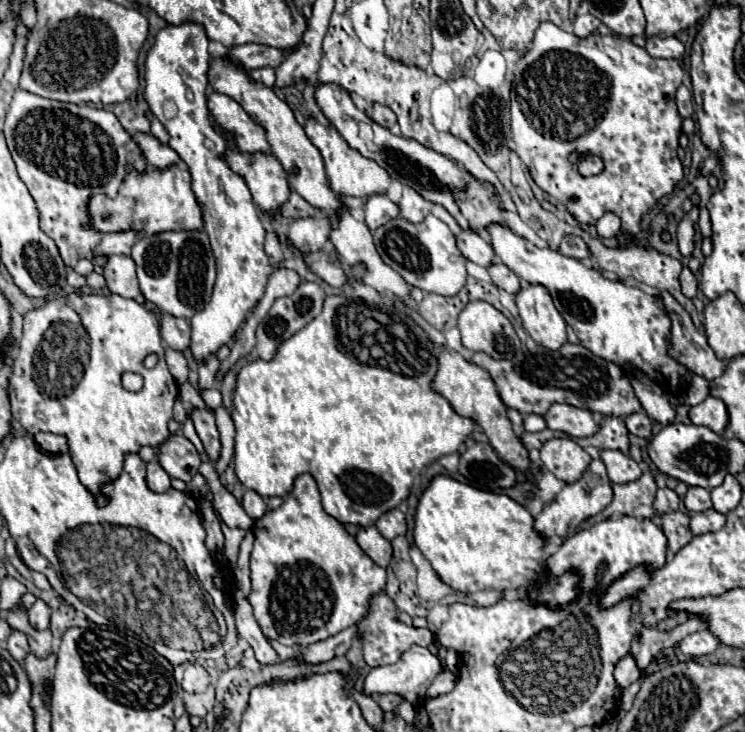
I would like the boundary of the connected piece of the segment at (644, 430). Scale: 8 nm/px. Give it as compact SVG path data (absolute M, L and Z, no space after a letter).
M635 412L625 418L625 424L631 434L639 438L649 438L651 436L651 418L645 412Z

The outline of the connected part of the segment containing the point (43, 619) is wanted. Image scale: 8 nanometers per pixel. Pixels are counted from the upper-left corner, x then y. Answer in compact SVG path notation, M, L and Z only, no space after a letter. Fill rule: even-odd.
M37 600L27 614L29 614L29 624L31 624L35 630L47 630L47 628L49 628L51 610L49 610L49 606L47 606L43 600Z

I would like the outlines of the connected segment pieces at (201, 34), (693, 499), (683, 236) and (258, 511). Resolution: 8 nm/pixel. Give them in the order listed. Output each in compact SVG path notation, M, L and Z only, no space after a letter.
M197 22L165 26L157 32L153 46L145 58L145 100L169 134L169 146L179 154L193 178L193 192L203 208L205 230L217 260L217 282L211 302L191 318L191 350L195 360L215 354L227 344L247 312L261 300L271 266L263 252L265 228L251 202L245 180L235 174L223 160L225 140L213 130L207 110L207 68L209 38Z
M691 486L689 492L687 492L687 496L683 498L683 502L685 502L685 508L687 508L691 514L693 514L693 512L703 512L703 510L713 508L709 490L699 488L699 486Z
M693 206L693 210L689 214L685 214L685 218L681 220L679 230L677 230L677 244L685 258L689 258L693 254L693 232L695 232L693 224L697 222L697 216L699 216L699 208Z
M245 490L245 496L243 496L243 500L241 500L241 506L245 508L245 512L247 512L253 520L259 520L259 516L265 516L265 512L267 512L263 498L261 498L257 492L253 492L253 490Z

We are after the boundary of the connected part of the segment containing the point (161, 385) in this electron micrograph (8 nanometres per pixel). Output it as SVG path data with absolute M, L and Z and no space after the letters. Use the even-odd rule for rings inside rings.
M71 292L67 296L47 300L43 306L25 314L23 334L11 356L13 376L9 380L9 396L13 420L17 420L29 434L43 430L65 436L79 480L95 496L99 506L107 504L103 484L119 478L127 452L139 452L143 446L159 448L159 444L163 444L163 440L169 436L167 424L173 420L173 402L179 396L179 388L165 364L159 330L159 316L155 312L119 294L103 296ZM149 354L157 354L159 358L155 368L145 368L143 364L145 356ZM125 372L145 376L143 390L125 390L121 384L121 376Z

